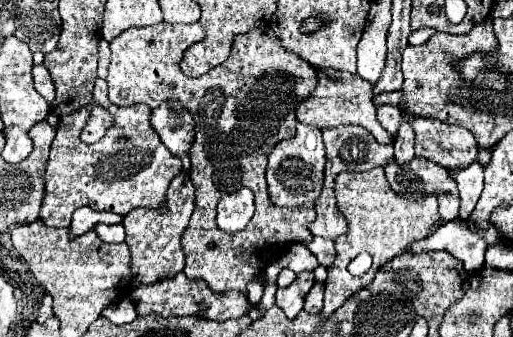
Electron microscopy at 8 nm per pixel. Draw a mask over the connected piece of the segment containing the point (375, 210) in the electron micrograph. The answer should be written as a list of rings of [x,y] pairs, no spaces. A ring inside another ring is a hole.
[[[384,168],[366,170],[362,174],[340,174],[336,178],[336,198],[340,212],[348,220],[348,232],[336,238],[336,262],[328,268],[328,278],[324,282],[326,294],[324,294],[324,308],[322,316],[328,316],[334,312],[334,308],[340,308],[348,296],[358,292],[360,288],[368,286],[374,280],[376,270],[392,260],[396,254],[404,252],[404,248],[420,238],[428,236],[428,228],[438,220],[438,202],[434,196],[422,200],[422,202],[410,202],[402,196],[394,194]],[[360,252],[368,252],[374,262],[372,268],[364,276],[352,276],[346,266],[352,258],[356,258]]]

